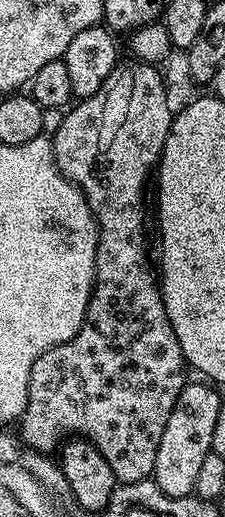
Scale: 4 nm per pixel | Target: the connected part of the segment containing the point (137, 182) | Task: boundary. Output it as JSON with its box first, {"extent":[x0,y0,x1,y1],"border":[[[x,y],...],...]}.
{"extent":[18,62,186,484],"border":[[[139,62],[127,63],[117,63],[114,71],[106,78],[106,82],[102,82],[100,89],[94,94],[83,97],[79,102],[73,103],[65,111],[62,124],[58,127],[57,132],[50,136],[58,170],[70,183],[75,184],[80,193],[84,195],[96,219],[96,226],[100,229],[100,237],[96,247],[96,281],[92,284],[92,297],[78,334],[74,334],[74,338],[70,338],[70,342],[62,342],[62,346],[54,346],[54,350],[46,350],[46,354],[42,354],[34,362],[34,366],[30,370],[26,410],[20,415],[18,421],[18,427],[20,427],[18,435],[21,441],[36,452],[55,453],[63,445],[69,434],[76,438],[89,440],[100,451],[102,458],[106,458],[106,462],[110,462],[110,470],[114,470],[116,479],[120,484],[133,484],[151,477],[154,470],[154,458],[158,458],[158,442],[162,442],[162,430],[166,430],[166,421],[170,419],[170,410],[174,410],[174,402],[178,402],[178,394],[183,390],[186,383],[186,377],[184,377],[186,361],[178,346],[178,338],[170,326],[170,318],[166,314],[164,299],[160,297],[158,276],[153,265],[152,268],[148,265],[148,248],[144,245],[144,187],[147,184],[149,187],[150,177],[160,163],[160,155],[172,125],[174,108],[168,105],[168,92],[164,89],[164,80],[160,77],[159,71],[161,69],[159,67]]]}

